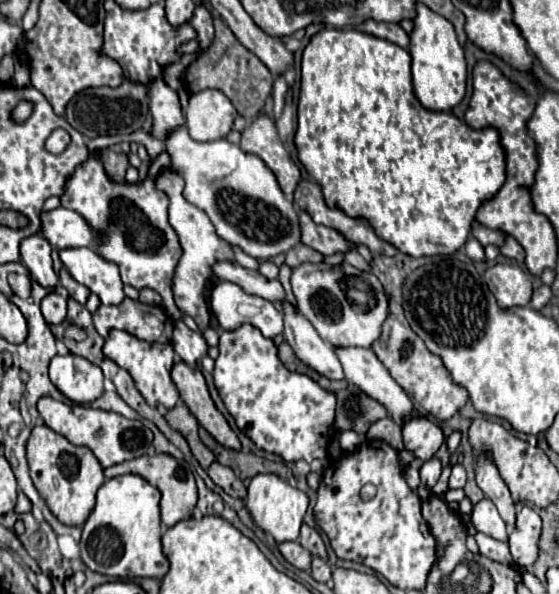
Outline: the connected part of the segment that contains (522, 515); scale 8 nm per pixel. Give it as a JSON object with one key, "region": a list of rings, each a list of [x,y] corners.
{"region":[[[522,505],[518,509],[516,529],[510,533],[510,539],[508,539],[512,559],[520,567],[532,567],[534,565],[540,529],[542,529],[542,521],[540,521],[538,513],[532,507]]]}

